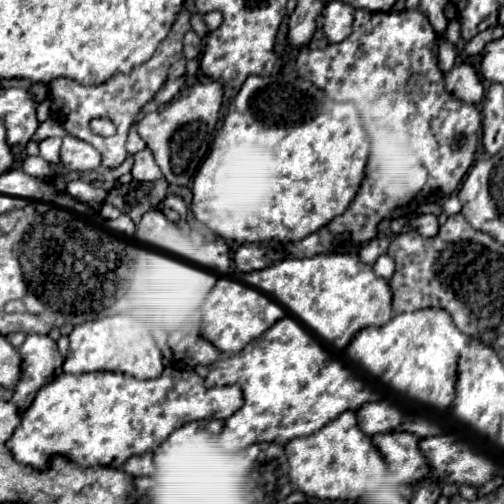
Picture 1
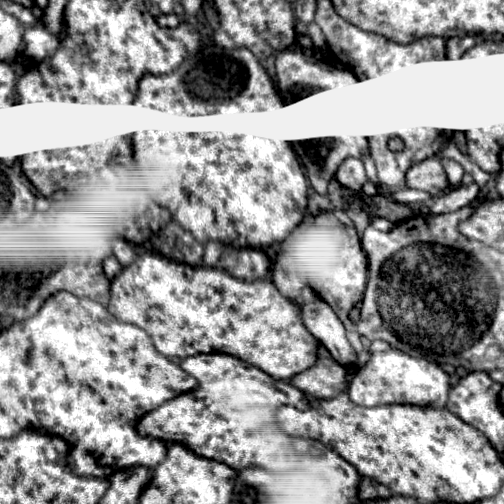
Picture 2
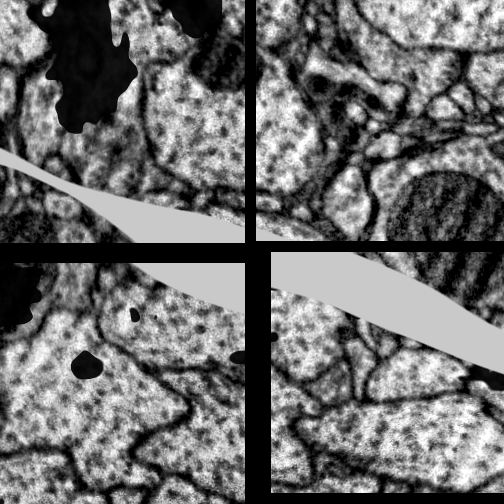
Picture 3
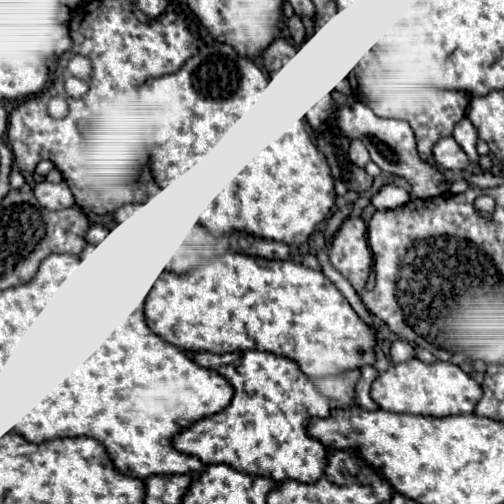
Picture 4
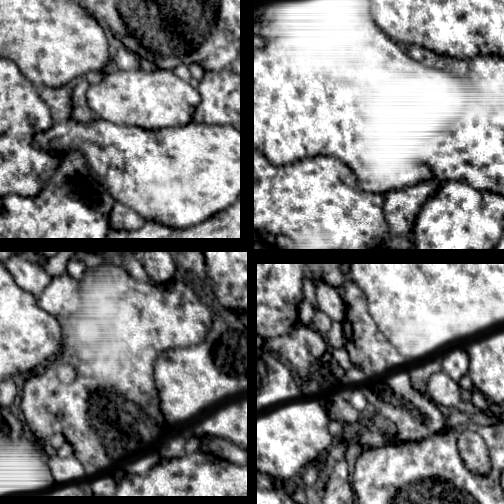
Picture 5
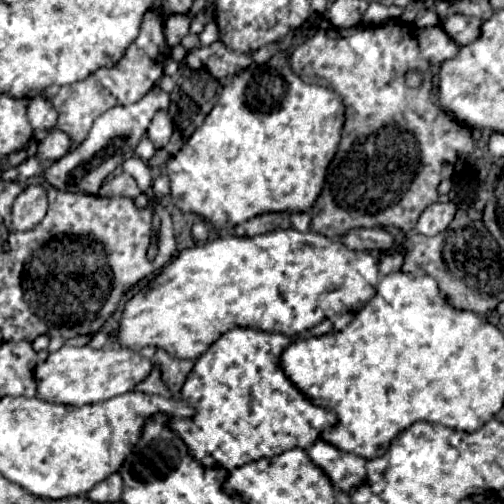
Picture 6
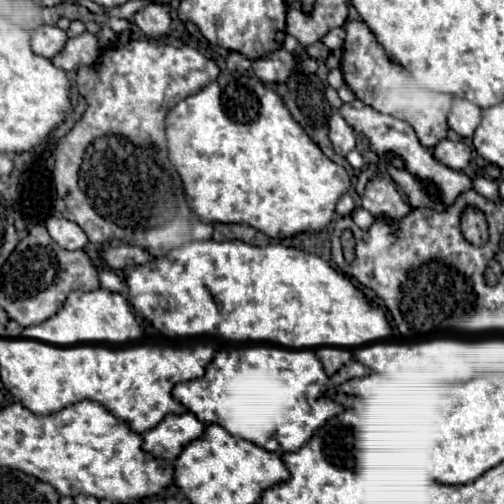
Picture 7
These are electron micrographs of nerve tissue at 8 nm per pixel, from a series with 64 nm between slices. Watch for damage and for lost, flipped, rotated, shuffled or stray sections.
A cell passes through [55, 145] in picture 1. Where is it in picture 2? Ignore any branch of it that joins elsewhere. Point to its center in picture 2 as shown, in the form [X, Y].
[455, 172]

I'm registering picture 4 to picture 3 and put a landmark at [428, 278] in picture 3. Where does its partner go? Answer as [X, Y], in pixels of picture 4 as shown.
[417, 337]

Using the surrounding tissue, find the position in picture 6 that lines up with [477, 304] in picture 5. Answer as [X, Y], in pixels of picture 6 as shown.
[37, 19]

